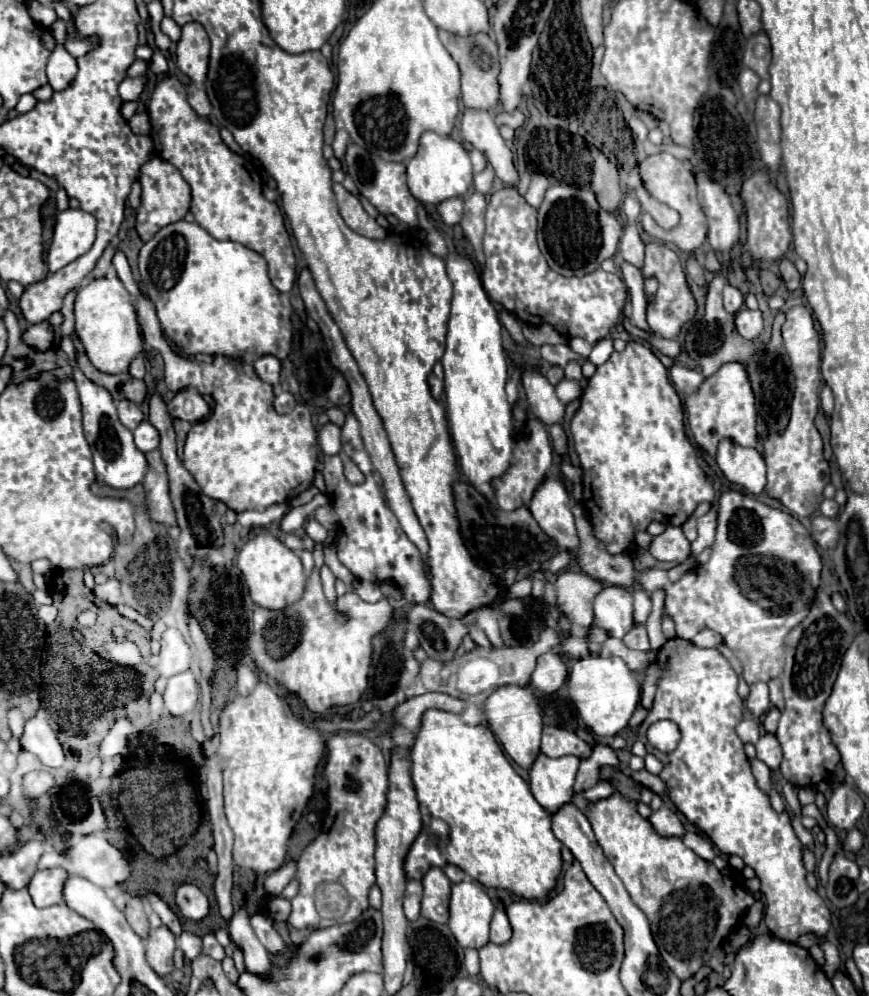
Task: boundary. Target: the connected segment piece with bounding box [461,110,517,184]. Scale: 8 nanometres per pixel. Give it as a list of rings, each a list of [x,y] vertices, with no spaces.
[[[463,110],[461,134],[473,148],[487,154],[489,162],[495,168],[495,174],[505,184],[517,184],[517,172],[513,166],[511,150],[507,148],[505,140],[501,138],[491,112]]]

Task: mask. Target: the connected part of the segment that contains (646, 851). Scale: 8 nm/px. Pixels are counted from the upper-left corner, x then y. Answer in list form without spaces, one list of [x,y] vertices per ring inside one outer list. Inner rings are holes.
[[[619,790],[609,798],[585,802],[579,810],[591,822],[603,854],[623,880],[631,900],[649,918],[655,944],[667,966],[681,980],[693,976],[745,916],[755,898],[737,882],[727,888],[715,864],[699,858],[681,840],[675,840],[675,836],[671,840],[655,836],[651,822],[637,812],[637,802],[625,798]]]

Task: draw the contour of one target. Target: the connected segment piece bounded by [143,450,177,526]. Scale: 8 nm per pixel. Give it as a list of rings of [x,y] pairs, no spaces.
[[[153,450],[147,454],[147,462],[149,462],[149,470],[145,474],[143,486],[145,486],[145,494],[147,494],[147,506],[149,506],[149,514],[155,522],[161,522],[165,526],[175,526],[175,510],[171,506],[171,498],[169,498],[169,486],[167,486],[167,472],[165,472],[165,464],[161,460],[161,452]]]

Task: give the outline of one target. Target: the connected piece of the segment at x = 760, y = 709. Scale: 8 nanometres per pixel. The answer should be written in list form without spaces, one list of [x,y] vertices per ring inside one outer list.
[[[763,682],[753,684],[751,686],[751,694],[749,694],[749,698],[745,702],[747,702],[747,708],[751,710],[751,714],[755,718],[761,718],[765,712],[769,712],[771,702],[769,702],[769,688],[767,688],[767,684],[763,684]]]

